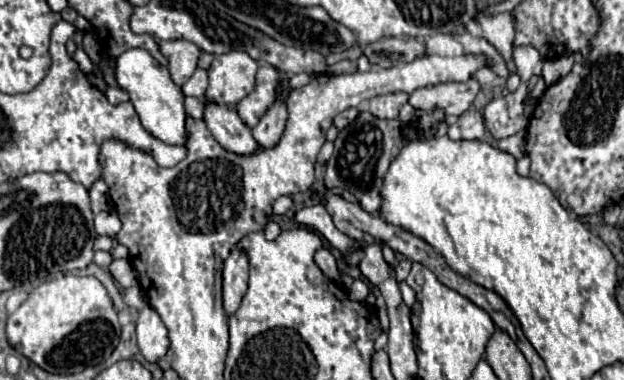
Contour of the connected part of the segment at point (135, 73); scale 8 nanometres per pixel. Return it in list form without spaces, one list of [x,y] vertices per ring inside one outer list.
[[[129,49],[121,53],[115,63],[115,79],[123,91],[129,93],[129,101],[133,103],[143,127],[157,139],[169,145],[185,145],[185,109],[183,109],[183,93],[171,81],[167,67],[163,67],[157,59],[151,57],[145,49]]]

